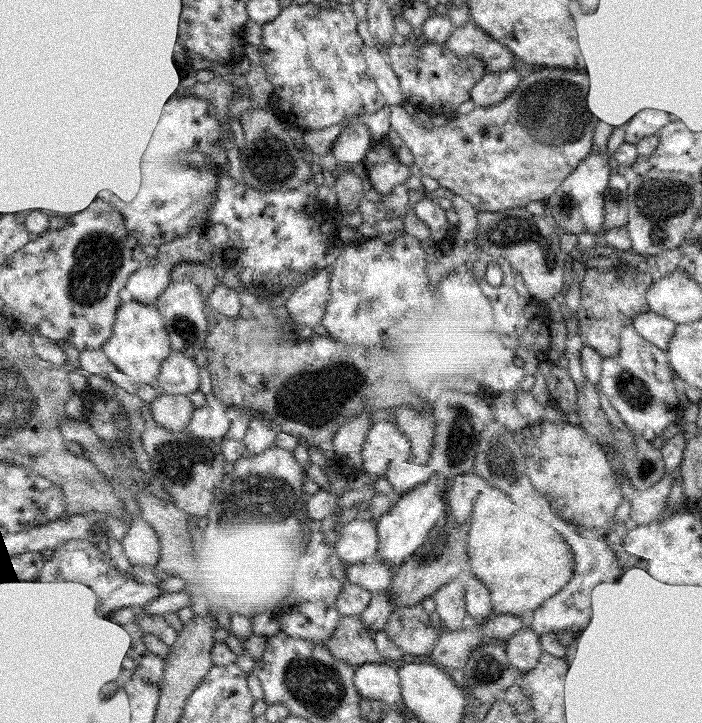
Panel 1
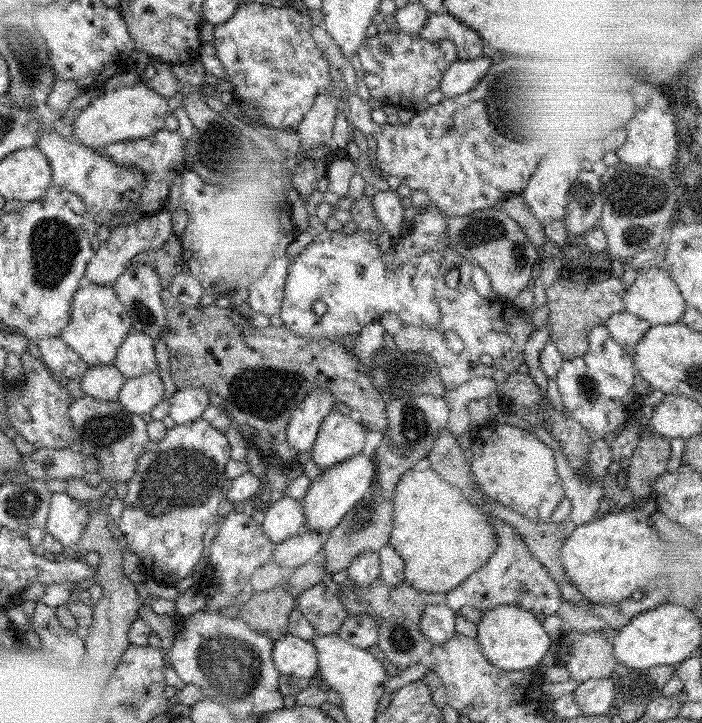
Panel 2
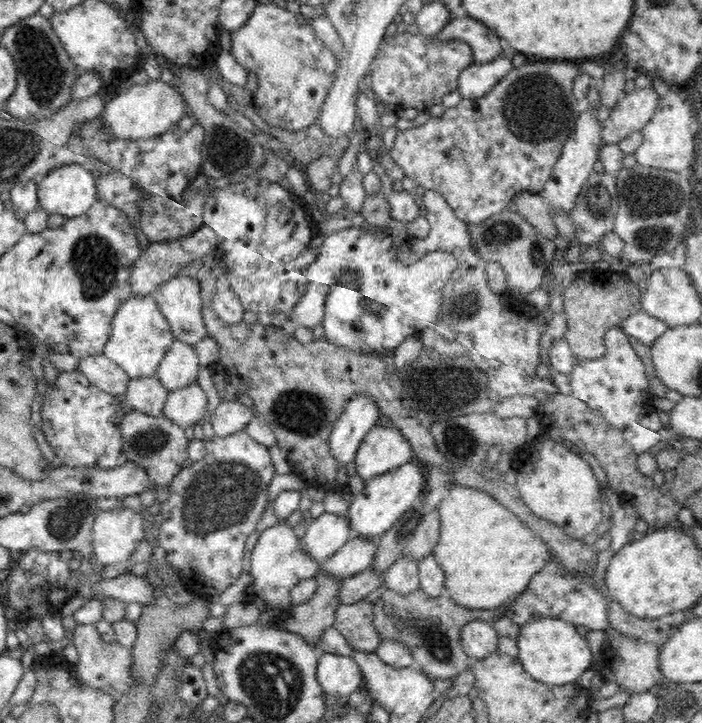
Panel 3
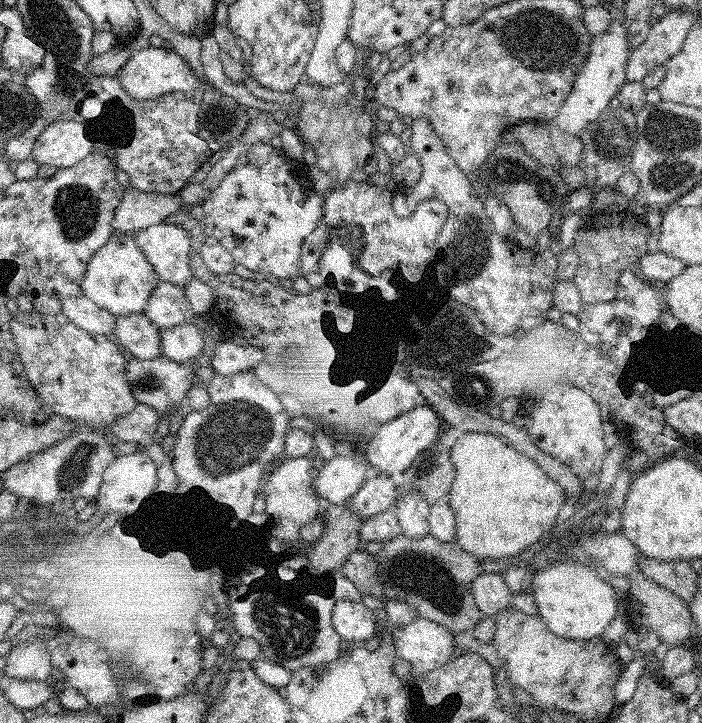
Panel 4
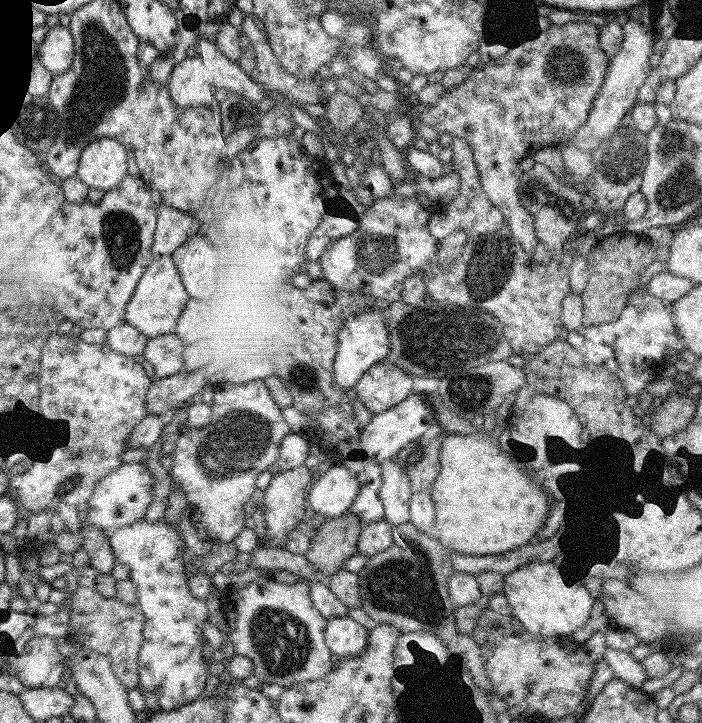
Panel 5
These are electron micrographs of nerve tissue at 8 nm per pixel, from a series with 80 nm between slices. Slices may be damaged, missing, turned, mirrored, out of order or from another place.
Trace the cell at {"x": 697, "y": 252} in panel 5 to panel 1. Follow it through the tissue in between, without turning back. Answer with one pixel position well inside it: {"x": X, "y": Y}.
{"x": 676, "y": 298}

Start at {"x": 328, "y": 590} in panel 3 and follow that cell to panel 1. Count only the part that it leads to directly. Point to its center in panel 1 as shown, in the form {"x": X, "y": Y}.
{"x": 353, "y": 641}

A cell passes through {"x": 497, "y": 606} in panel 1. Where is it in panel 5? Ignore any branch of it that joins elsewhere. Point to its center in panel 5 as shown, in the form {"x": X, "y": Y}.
{"x": 481, "y": 502}

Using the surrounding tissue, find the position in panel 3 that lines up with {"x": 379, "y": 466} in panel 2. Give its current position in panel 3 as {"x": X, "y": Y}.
{"x": 419, "y": 484}

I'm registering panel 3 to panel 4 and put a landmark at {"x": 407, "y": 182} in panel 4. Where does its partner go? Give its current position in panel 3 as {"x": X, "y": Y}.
{"x": 417, "y": 233}

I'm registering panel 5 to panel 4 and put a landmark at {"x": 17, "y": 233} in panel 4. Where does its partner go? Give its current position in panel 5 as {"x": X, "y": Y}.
{"x": 69, "y": 265}

